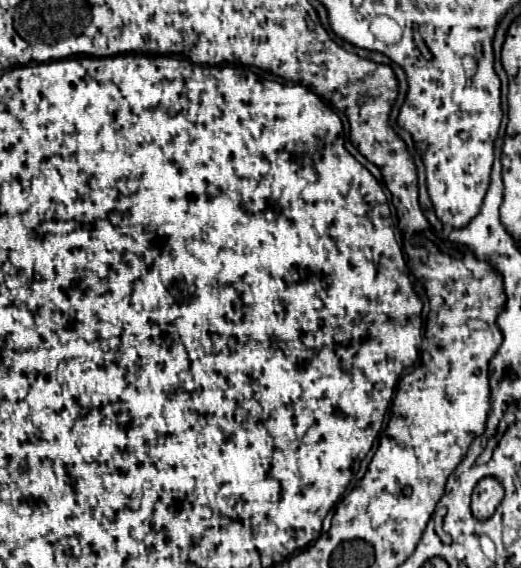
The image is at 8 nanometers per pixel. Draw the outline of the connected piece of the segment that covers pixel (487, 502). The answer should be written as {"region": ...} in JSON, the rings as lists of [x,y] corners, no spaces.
{"region":[[[484,477],[478,481],[472,493],[472,513],[476,519],[488,519],[500,501],[504,499],[504,487],[496,477]]]}

